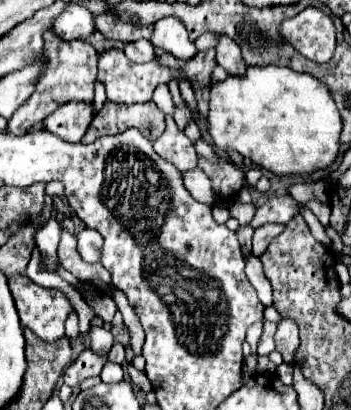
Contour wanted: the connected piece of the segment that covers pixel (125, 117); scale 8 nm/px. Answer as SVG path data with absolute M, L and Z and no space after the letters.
M106 102L102 110L96 114L94 122L90 124L86 136L82 138L84 142L96 140L98 136L106 134L120 134L126 128L138 128L150 142L156 140L156 128L158 120L164 120L162 110L154 102L144 102L144 104L114 104Z

